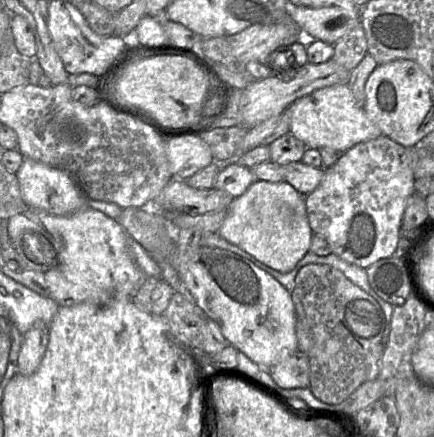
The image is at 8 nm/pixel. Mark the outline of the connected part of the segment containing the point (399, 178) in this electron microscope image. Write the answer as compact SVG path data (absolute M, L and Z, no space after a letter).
M387 136L358 143L343 152L338 161L325 169L317 188L306 195L307 214L314 234L322 235L333 254L342 260L367 269L380 259L398 253L402 217L409 198L415 193L411 151Z

